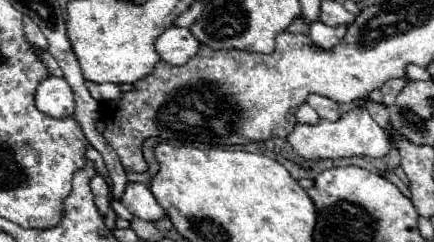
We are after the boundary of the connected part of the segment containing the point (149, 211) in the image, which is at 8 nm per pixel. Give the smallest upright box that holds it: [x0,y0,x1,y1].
[122,182,166,222]

